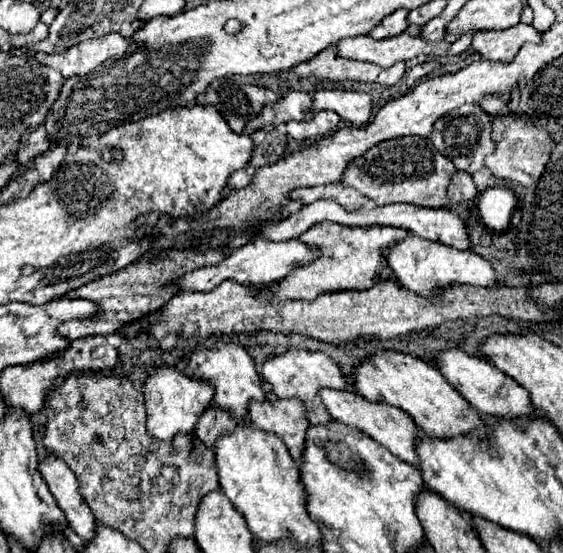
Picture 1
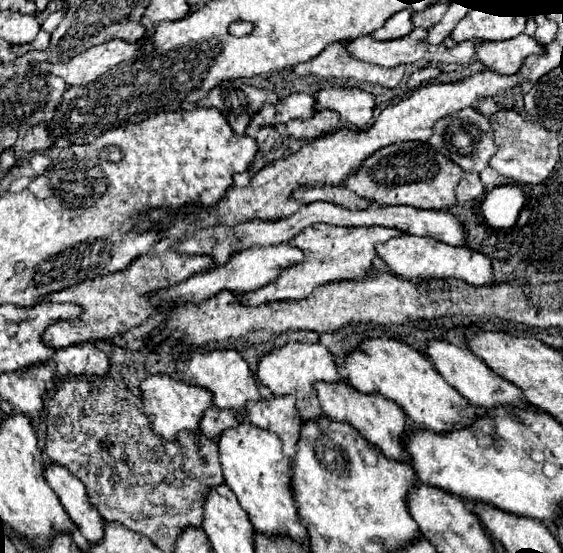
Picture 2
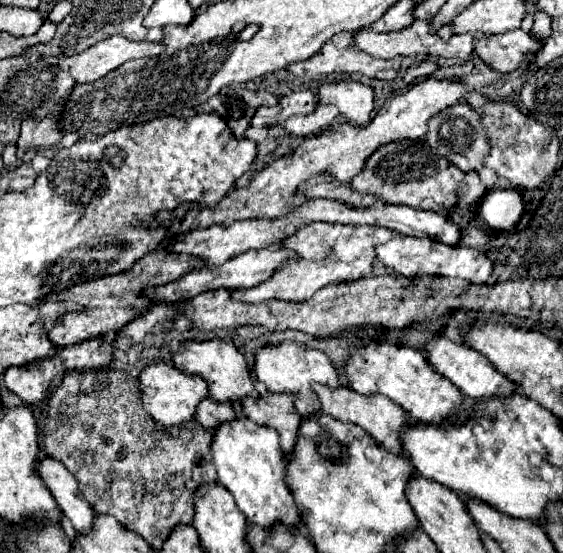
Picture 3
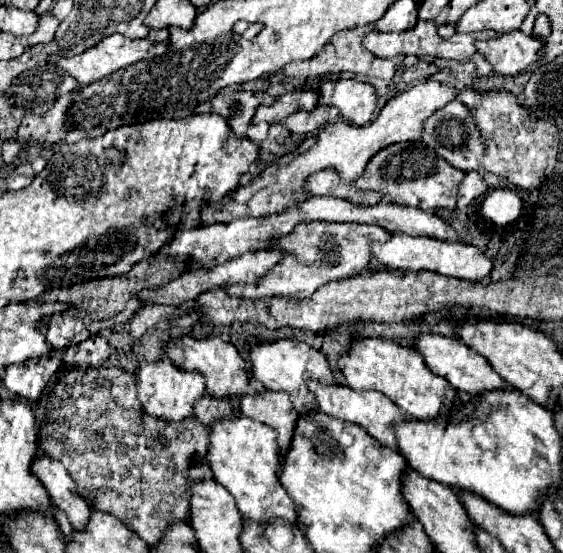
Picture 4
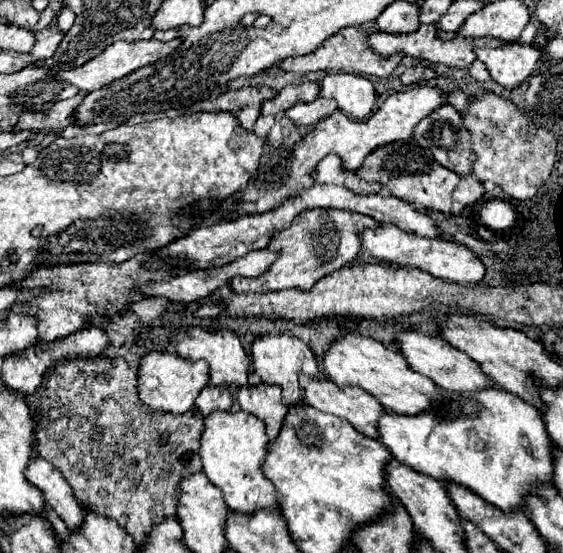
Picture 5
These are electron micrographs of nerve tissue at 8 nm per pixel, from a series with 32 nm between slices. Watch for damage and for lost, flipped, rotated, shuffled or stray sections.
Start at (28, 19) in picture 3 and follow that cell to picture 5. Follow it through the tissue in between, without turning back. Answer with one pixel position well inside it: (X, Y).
(9, 36)

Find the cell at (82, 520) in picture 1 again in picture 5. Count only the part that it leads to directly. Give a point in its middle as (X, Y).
(60, 496)

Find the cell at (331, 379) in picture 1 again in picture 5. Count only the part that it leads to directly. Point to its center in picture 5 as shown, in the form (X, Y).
(279, 360)

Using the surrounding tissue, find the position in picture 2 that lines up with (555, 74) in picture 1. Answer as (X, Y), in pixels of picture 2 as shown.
(557, 83)

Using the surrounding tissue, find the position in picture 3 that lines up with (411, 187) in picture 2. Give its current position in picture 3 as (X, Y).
(412, 186)

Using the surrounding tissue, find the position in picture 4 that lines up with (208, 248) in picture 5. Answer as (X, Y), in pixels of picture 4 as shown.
(198, 250)

